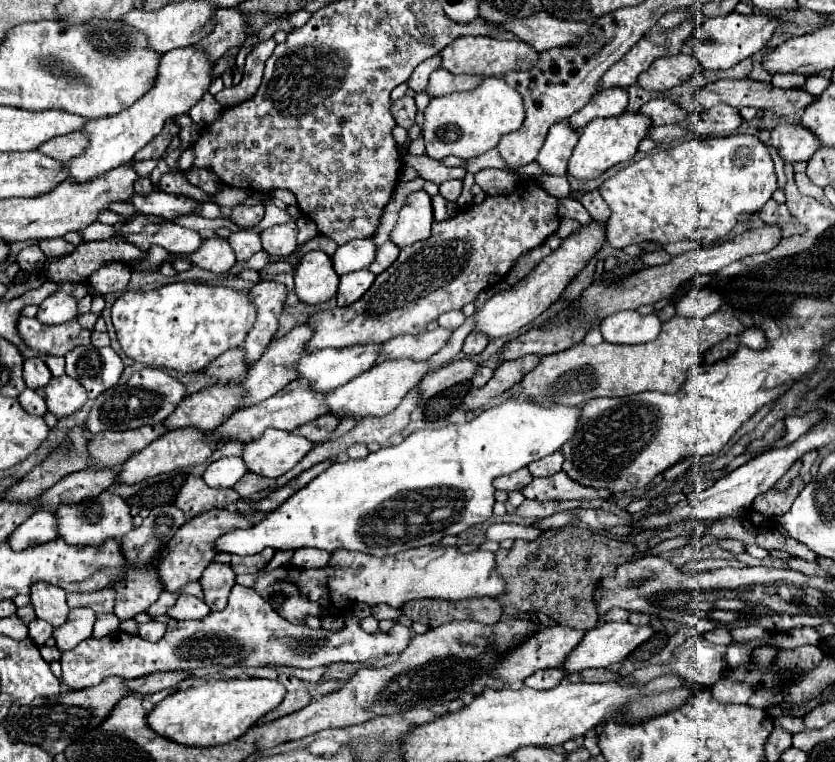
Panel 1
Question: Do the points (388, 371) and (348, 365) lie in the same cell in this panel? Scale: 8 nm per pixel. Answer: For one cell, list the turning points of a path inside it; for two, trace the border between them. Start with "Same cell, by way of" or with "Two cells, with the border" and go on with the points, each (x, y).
Two cells, with the border (323, 394), (345, 385), (354, 377), (359, 377), (377, 363)

